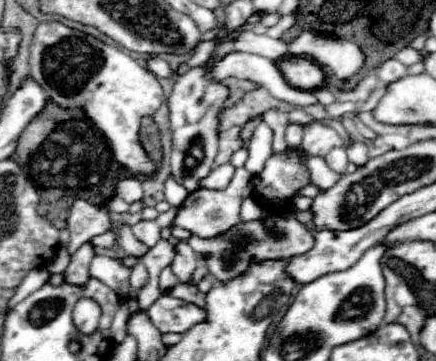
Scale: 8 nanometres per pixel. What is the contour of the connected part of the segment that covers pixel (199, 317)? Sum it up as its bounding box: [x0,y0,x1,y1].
[146,296,206,334]

